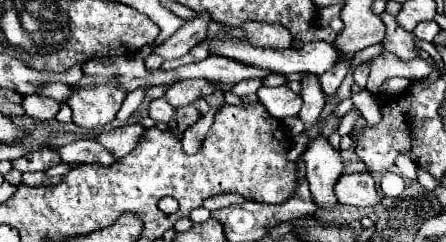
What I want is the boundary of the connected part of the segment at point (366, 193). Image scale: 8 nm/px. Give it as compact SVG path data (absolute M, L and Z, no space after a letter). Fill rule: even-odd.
M369 172L343 174L335 184L335 194L341 204L351 206L377 206L381 204L381 194L375 188L375 180Z

